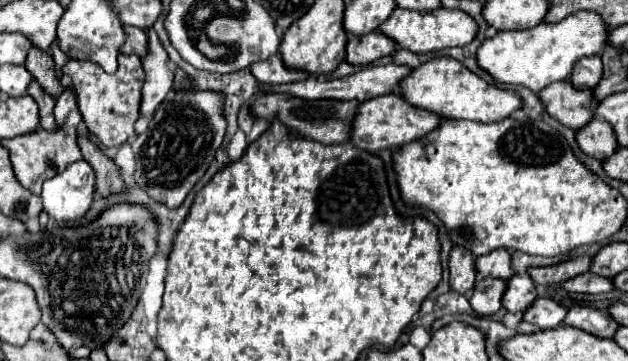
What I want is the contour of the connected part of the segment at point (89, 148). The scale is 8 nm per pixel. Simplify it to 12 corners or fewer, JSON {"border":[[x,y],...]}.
{"border":[[86,135],[78,137],[100,195],[124,189],[118,167]]}

